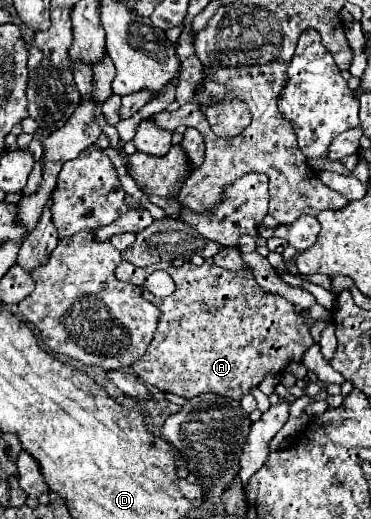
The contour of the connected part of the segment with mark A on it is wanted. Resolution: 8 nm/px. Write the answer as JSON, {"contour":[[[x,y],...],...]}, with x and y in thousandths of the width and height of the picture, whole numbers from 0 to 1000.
{"contour":[[[553,501],[547,513],[499,505],[488,516],[472,516],[461,505],[429,505],[402,516],[369,516],[348,505],[326,505],[310,516],[310,536],[353,543],[358,551],[385,551],[391,536],[418,520],[445,520],[466,536],[472,563],[456,574],[418,574],[396,559],[380,559],[380,570],[434,597],[423,636],[396,671],[396,682],[353,701],[358,717],[391,740],[423,744],[429,751],[450,751],[499,767],[526,767],[569,755],[644,775],[660,759],[693,748],[720,721],[768,717],[768,709],[784,697],[806,697],[822,674],[844,667],[844,651],[833,644],[833,620],[795,601],[795,590],[779,578],[709,559],[687,543],[677,516],[606,520],[563,501]]]}

